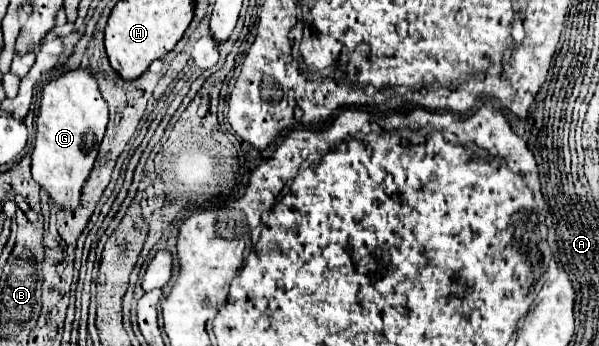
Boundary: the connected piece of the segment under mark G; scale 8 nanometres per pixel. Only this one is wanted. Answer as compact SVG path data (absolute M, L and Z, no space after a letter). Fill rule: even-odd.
M88 70L68 72L44 86L38 114L38 132L32 150L32 178L64 210L80 206L82 186L88 180L108 124L108 106Z

